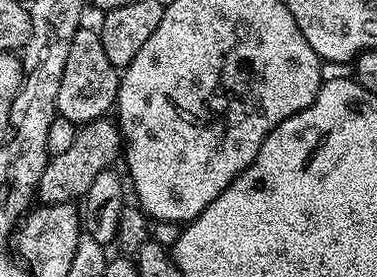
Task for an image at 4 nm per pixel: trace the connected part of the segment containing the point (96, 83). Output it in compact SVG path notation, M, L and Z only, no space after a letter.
M80 27L77 35L69 43L69 59L65 59L65 71L61 75L61 87L57 87L58 116L74 123L98 121L114 110L119 95L120 70L109 63L109 55L105 55L105 47L99 38L98 28Z

